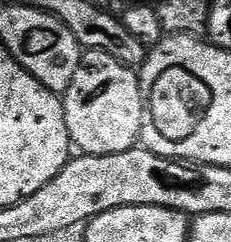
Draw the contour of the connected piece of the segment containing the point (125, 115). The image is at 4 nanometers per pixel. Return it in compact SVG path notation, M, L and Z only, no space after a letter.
M100 52L82 53L77 74L69 82L66 92L62 93L65 110L65 126L69 126L69 138L72 145L84 156L108 156L121 154L136 147L141 140L143 125L143 95L139 78L134 68L126 68L117 58Z

